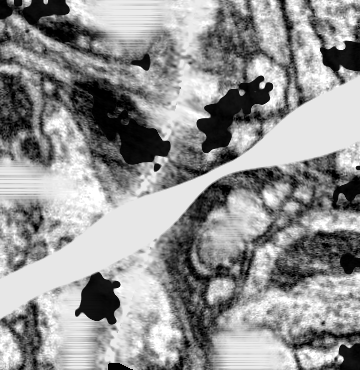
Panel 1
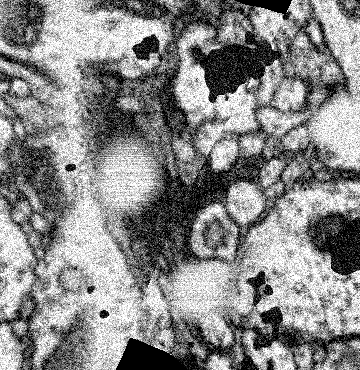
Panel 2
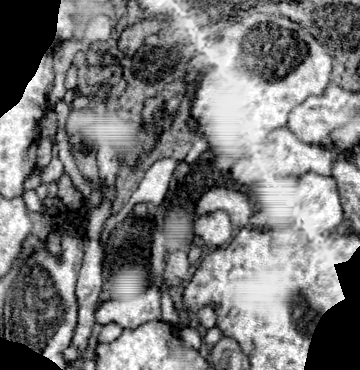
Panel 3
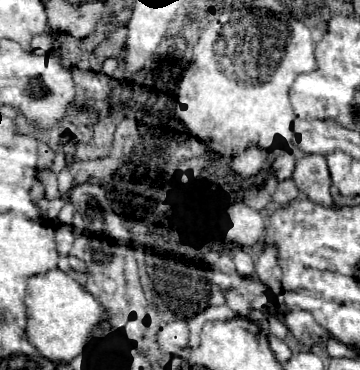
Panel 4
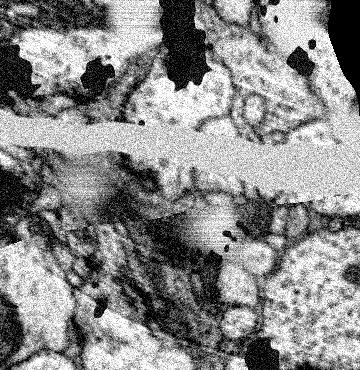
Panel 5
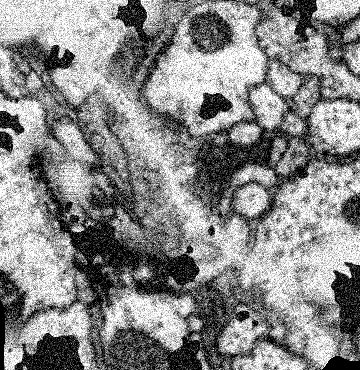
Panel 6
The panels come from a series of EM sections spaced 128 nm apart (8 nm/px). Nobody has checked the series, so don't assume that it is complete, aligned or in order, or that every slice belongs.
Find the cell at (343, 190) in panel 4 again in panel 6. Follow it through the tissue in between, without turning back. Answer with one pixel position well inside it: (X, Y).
(339, 126)

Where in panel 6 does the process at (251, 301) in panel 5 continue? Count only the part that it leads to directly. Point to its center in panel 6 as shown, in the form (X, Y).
(237, 230)

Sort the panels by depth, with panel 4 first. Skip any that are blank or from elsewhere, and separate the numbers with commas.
4, 3, 6, 5, 2, 1

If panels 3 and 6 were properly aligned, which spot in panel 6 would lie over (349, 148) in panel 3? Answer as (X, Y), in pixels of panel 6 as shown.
(338, 71)

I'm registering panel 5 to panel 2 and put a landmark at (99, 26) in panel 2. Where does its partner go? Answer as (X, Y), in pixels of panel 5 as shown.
(69, 47)

